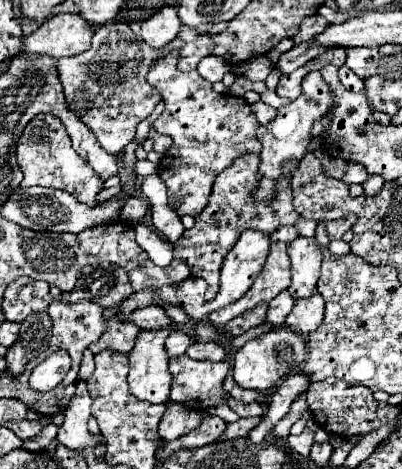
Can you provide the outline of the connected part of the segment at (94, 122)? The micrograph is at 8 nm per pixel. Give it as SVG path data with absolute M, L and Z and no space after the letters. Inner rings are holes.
M108 22L94 32L90 50L58 60L68 108L76 112L86 126L90 126L102 148L112 154L118 154L126 142L132 142L136 126L148 118L154 106L162 100L158 90L154 90L146 80L154 56L156 50L146 46L142 36L136 36L128 24ZM92 76L120 76L120 80L114 84L100 84Z

